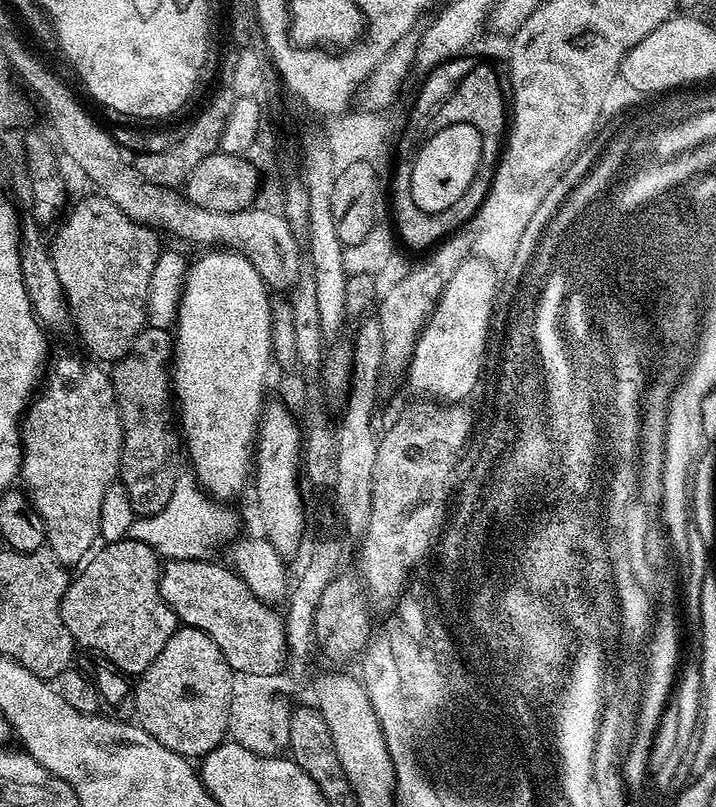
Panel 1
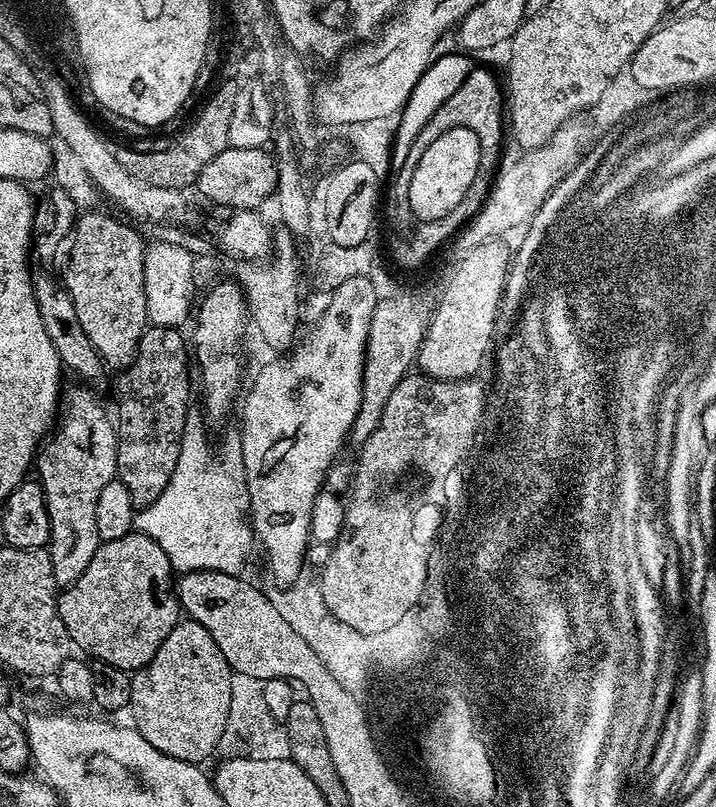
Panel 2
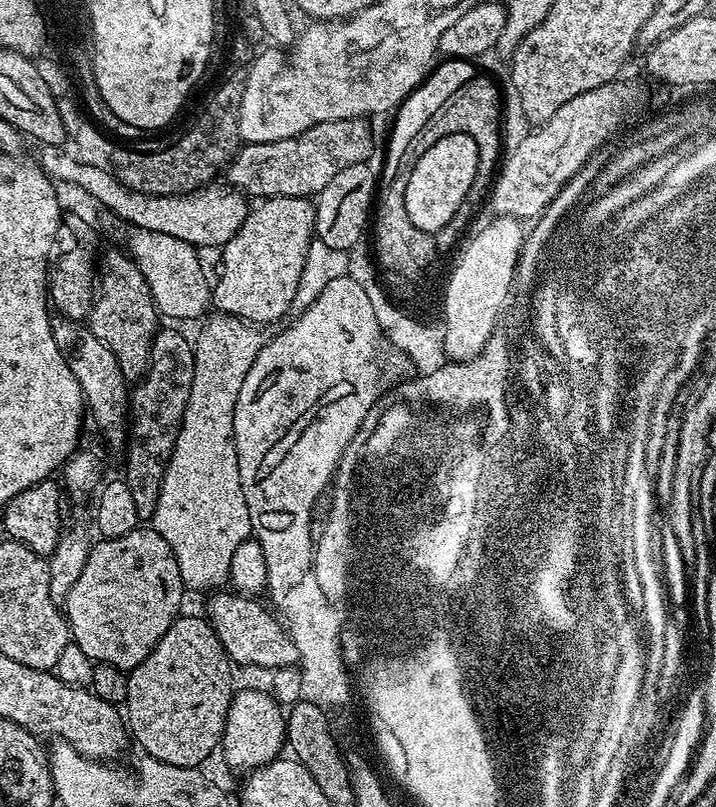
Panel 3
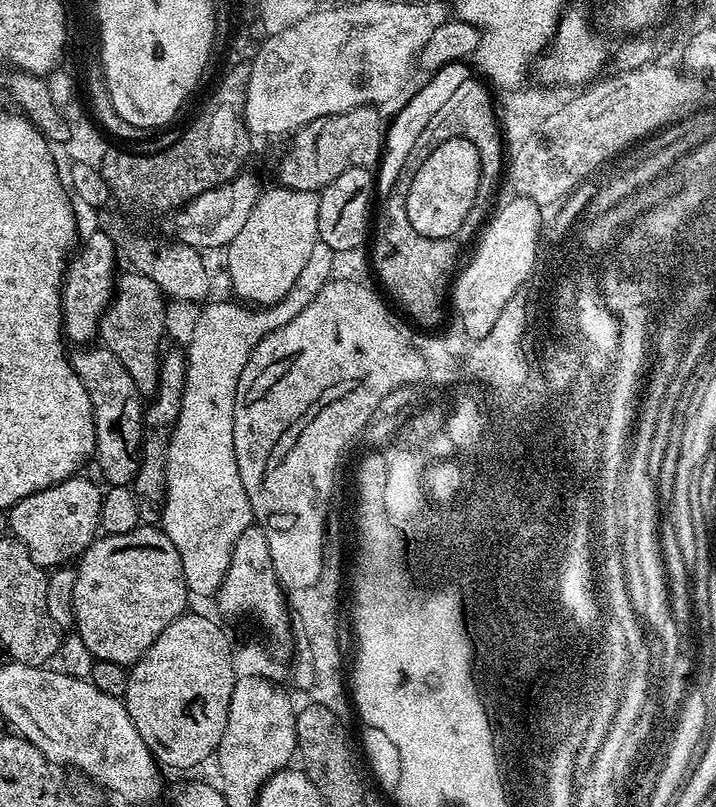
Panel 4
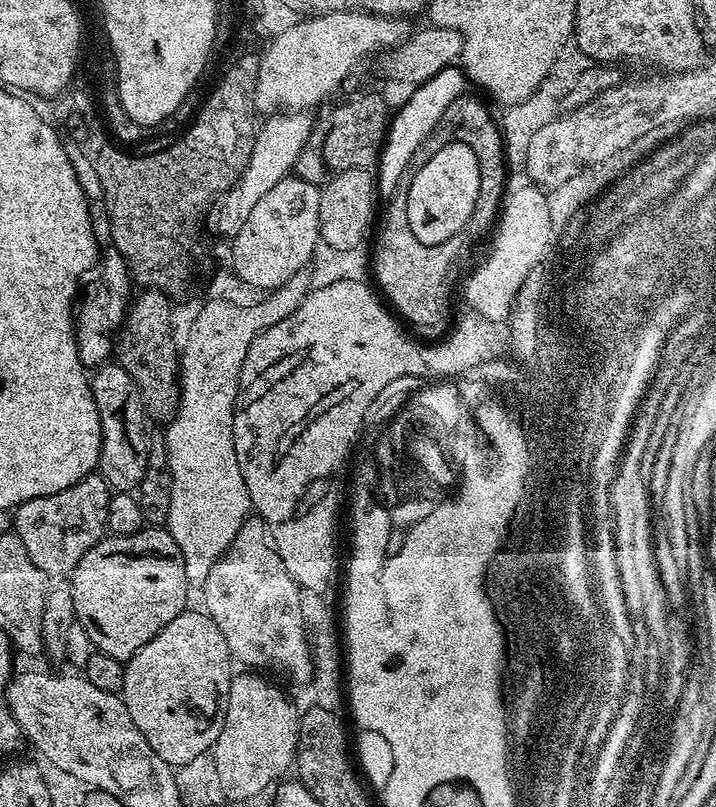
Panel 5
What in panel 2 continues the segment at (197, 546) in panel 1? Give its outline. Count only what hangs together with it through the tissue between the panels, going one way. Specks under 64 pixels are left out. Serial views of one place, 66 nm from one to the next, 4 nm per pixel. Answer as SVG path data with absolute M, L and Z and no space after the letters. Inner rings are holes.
M196 414L189 415L184 427L182 446L178 450L178 466L174 466L174 474L170 474L170 482L166 482L162 498L158 498L154 506L139 509L132 527L135 531L154 538L154 542L158 542L162 550L166 550L166 558L170 558L177 573L202 571L240 576L244 563L252 552L252 544L254 548L254 533L239 443L235 439L228 440L221 446L220 453L216 453L208 441L208 432L204 429L203 422Z

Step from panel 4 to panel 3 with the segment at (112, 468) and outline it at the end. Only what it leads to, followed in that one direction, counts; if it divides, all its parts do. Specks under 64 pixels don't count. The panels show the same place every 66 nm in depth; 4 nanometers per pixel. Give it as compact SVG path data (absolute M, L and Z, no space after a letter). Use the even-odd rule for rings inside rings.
M59 314L53 315L52 333L54 334L54 342L58 346L58 350L64 359L64 365L68 367L68 372L74 374L74 378L78 382L80 392L84 396L87 415L92 415L92 420L96 423L96 428L100 431L100 436L112 448L123 449L128 442L128 426L130 423L130 384L124 379L122 370L118 370L118 362L114 358L114 354L110 354L110 350L106 350L106 346L102 342L98 342L98 338L94 338L94 334L79 320L72 320L69 316Z

